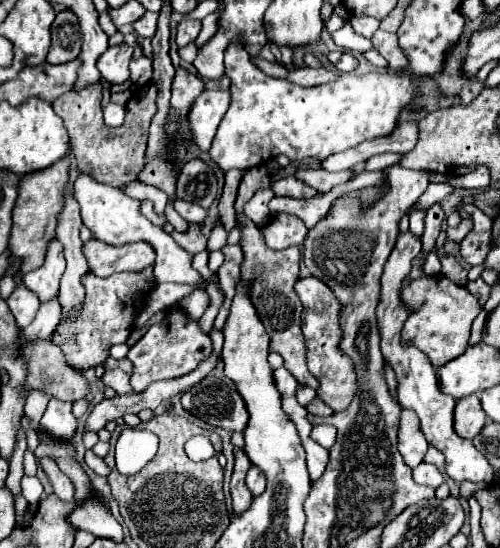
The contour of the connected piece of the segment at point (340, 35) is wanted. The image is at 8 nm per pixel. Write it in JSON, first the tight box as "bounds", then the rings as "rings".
{"bounds":[333,25,373,51],"rings":[[[345,25],[343,29],[335,31],[333,33],[333,41],[335,41],[335,45],[345,47],[345,49],[351,49],[351,51],[367,51],[367,49],[373,47],[371,41],[367,37],[363,37],[363,35],[357,35],[351,29],[351,25]]]}

